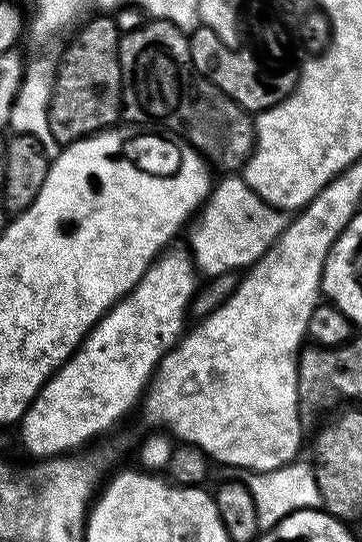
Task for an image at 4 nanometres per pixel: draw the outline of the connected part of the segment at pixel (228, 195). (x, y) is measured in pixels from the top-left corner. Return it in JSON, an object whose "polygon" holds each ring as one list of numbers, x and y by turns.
{"polygon":[[244,176,222,177,225,178,214,184,200,212,201,222,193,229,191,244,191,256,198,270,209,277,217,277,228,269,253,266,277,242,287,224,286,214,261,199]]}

